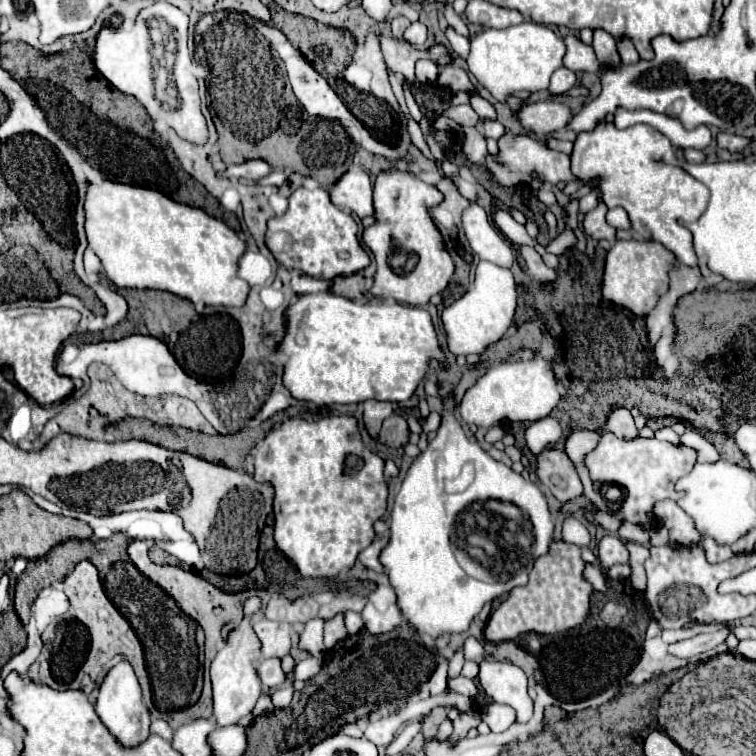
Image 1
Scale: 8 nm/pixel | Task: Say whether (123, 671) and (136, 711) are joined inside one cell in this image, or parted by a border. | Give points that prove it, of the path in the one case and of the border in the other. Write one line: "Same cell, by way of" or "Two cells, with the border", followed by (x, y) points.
Same cell, by way of (123, 692)

